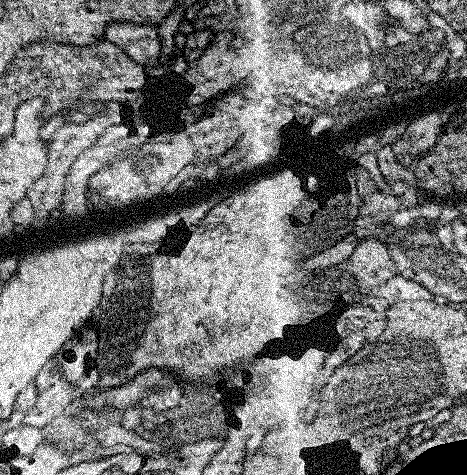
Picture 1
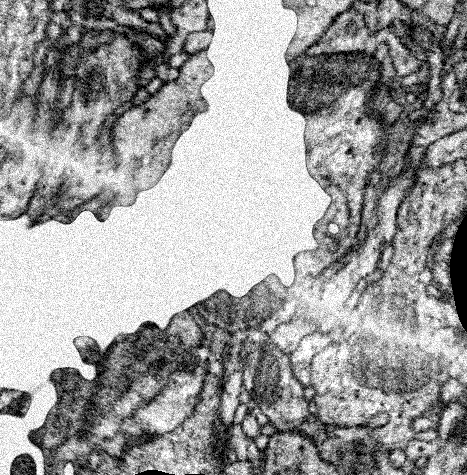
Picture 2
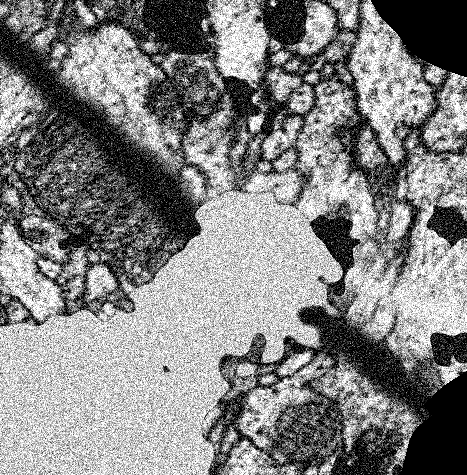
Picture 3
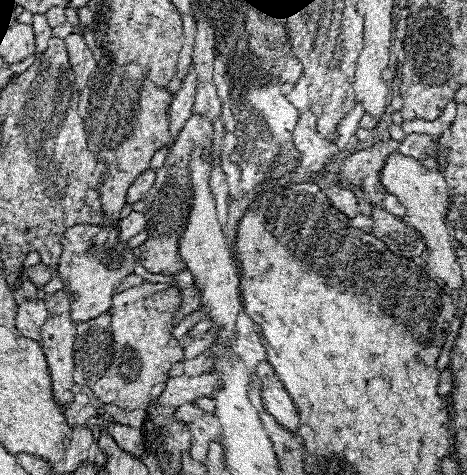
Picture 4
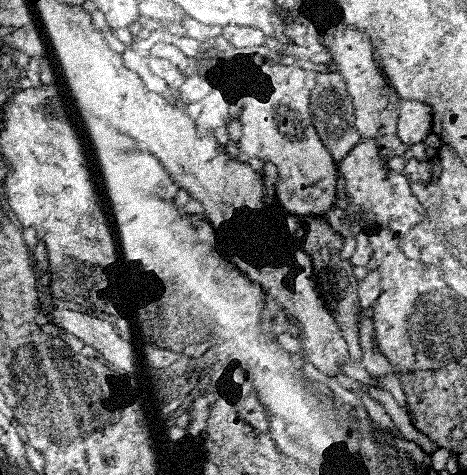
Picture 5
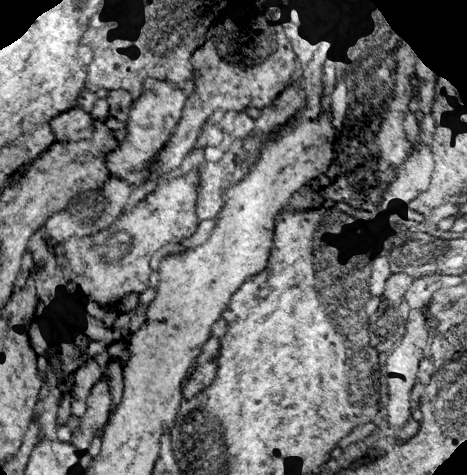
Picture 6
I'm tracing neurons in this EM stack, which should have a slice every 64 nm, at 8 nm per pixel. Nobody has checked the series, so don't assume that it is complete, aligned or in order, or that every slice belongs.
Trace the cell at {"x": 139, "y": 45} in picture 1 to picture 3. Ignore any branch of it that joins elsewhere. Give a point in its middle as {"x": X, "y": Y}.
{"x": 381, "y": 323}

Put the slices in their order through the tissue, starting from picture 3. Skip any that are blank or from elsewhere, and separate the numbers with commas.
3, 4, 5, 6, 2, 1

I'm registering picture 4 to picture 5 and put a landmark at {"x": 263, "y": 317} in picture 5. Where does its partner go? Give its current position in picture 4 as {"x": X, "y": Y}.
{"x": 237, "y": 209}

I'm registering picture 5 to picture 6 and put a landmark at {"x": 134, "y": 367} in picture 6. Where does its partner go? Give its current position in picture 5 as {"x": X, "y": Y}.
{"x": 183, "y": 114}

